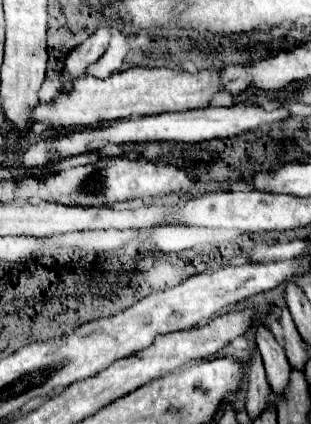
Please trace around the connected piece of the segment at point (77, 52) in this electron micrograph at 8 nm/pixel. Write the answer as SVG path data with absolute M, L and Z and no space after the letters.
M102 26L98 28L86 42L82 42L80 46L72 48L72 52L66 58L64 64L64 74L62 74L62 86L64 88L72 88L72 80L80 78L82 74L86 74L88 66L98 62L98 58L106 52L108 42L110 42L110 28Z

